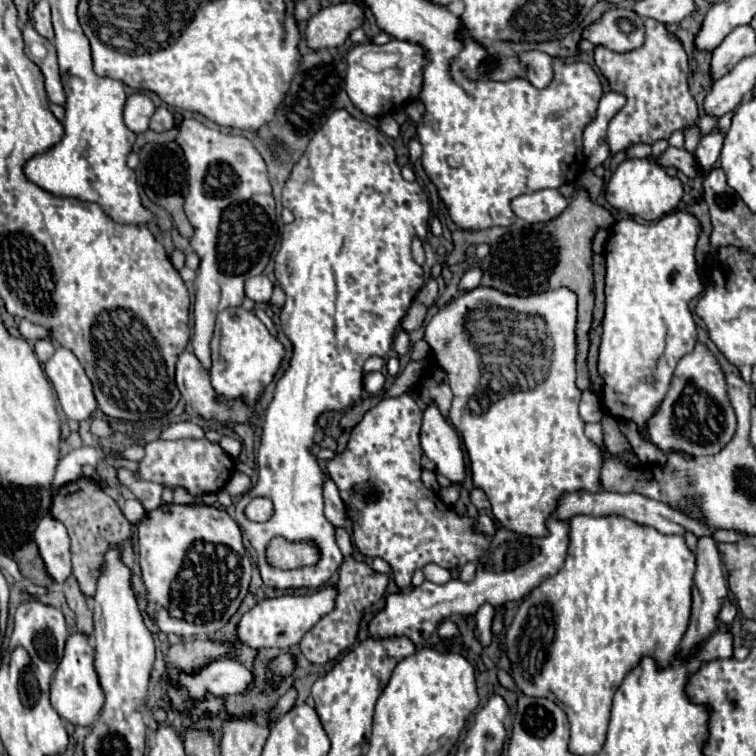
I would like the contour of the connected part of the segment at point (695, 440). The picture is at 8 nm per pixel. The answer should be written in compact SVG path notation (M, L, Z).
M694 350L684 356L672 376L670 388L640 432L660 452L684 452L688 456L718 454L736 432L736 416L726 396L724 374L710 350Z

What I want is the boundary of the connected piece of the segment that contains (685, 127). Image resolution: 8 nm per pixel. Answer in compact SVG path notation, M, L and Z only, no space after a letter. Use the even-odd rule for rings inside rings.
M652 18L644 20L646 40L638 50L612 52L606 46L596 46L594 58L600 72L608 78L614 92L622 92L628 102L612 118L608 126L610 152L616 154L634 144L654 144L656 140L670 138L672 132L680 130L686 138L686 150L694 152L702 134L698 128L698 106L688 90L688 56L680 40L666 30L662 22Z

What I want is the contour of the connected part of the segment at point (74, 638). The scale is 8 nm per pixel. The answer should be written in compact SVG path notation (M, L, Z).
M74 630L66 640L64 656L58 662L54 680L50 684L50 702L62 718L66 718L76 726L90 726L100 708L104 706L104 690L100 686L98 672L94 668L94 646L90 636L80 630Z

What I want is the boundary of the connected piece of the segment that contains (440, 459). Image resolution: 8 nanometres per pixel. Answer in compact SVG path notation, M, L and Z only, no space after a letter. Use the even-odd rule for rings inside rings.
M428 406L422 418L422 450L436 464L436 474L446 476L452 484L462 484L466 478L466 462L460 438L436 406Z

